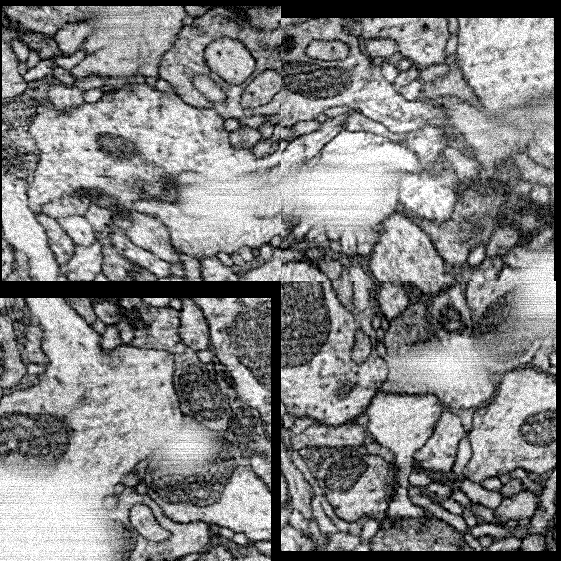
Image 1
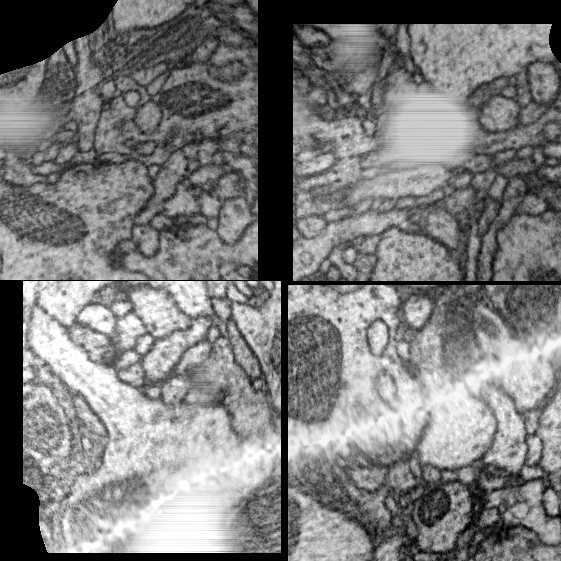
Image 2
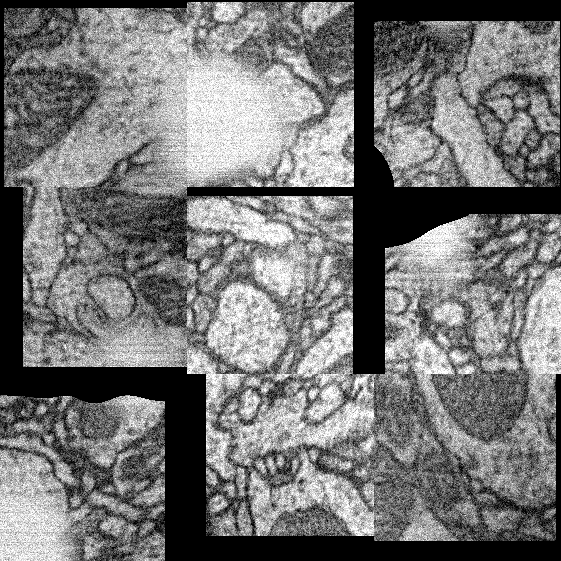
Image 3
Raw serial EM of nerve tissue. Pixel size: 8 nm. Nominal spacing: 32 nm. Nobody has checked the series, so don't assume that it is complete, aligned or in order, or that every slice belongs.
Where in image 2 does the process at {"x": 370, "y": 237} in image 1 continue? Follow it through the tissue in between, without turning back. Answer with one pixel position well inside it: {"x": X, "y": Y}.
{"x": 365, "y": 263}

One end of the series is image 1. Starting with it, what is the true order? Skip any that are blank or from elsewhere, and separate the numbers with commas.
1, 3, 2

